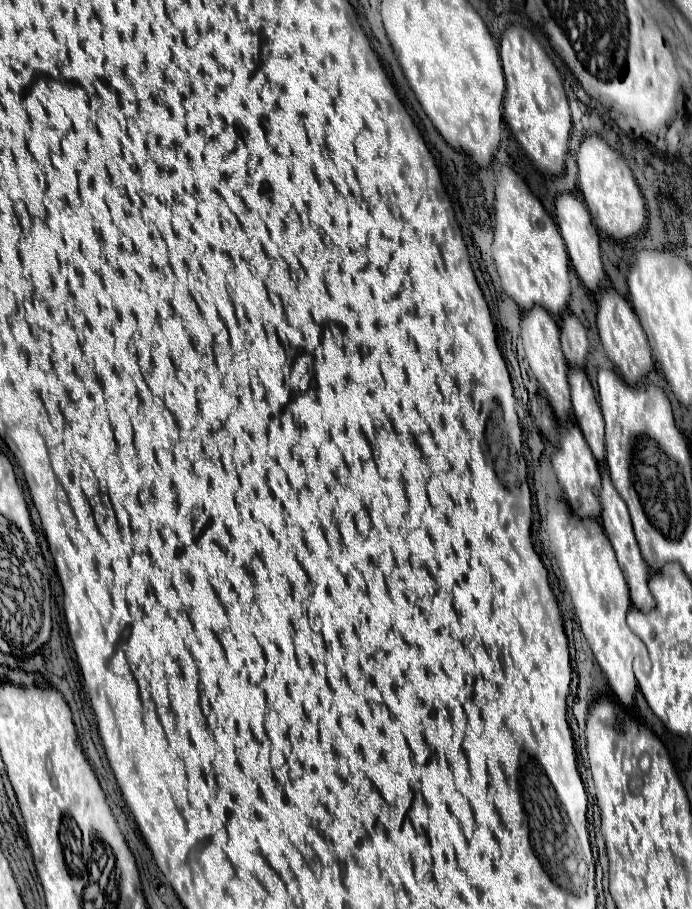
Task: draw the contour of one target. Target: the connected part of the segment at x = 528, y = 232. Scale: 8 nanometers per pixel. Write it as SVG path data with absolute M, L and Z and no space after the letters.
M502 166L494 184L494 192L496 226L492 258L496 262L504 292L520 306L520 310L530 310L534 304L540 304L552 316L564 312L570 298L570 258L566 254L566 246L558 232L558 226L514 168Z

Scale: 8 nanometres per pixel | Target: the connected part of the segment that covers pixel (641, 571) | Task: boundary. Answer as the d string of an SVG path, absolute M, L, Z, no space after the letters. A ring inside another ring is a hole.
M604 468L602 470L602 488L600 488L600 504L602 504L602 528L606 530L606 536L610 538L614 550L616 550L616 556L618 556L618 564L624 572L624 578L630 586L630 598L632 598L632 604L636 608L640 608L642 612L650 612L654 608L654 600L652 600L652 594L648 592L648 574L650 574L650 568L648 564L644 562L642 554L640 554L640 548L636 544L636 538L634 538L634 530L632 530L632 520L630 520L630 512L628 512L628 506L624 504L622 496L616 492L610 476L608 476L608 470Z

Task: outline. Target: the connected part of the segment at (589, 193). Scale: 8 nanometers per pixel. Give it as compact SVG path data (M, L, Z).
M590 134L584 138L578 150L578 180L580 190L584 194L586 206L592 214L594 224L616 240L630 238L638 234L646 222L646 206L642 192L636 184L632 170L628 168L626 160L608 146L604 138L598 134Z

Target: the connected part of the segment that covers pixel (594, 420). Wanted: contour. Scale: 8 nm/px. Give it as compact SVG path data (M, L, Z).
M570 368L568 382L576 424L580 424L580 430L584 432L584 438L588 440L588 446L592 448L592 454L596 456L598 464L604 464L604 416L600 412L594 388L584 368Z

